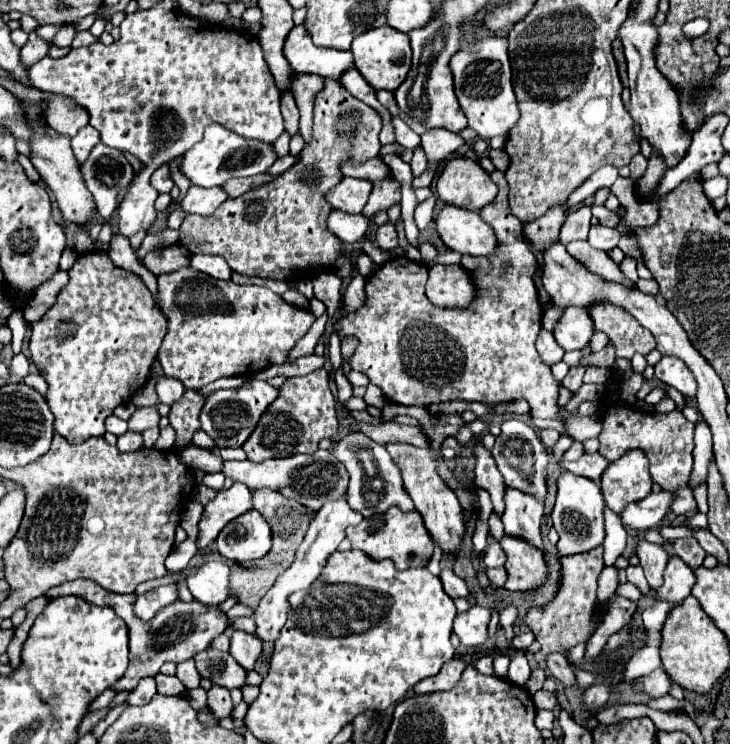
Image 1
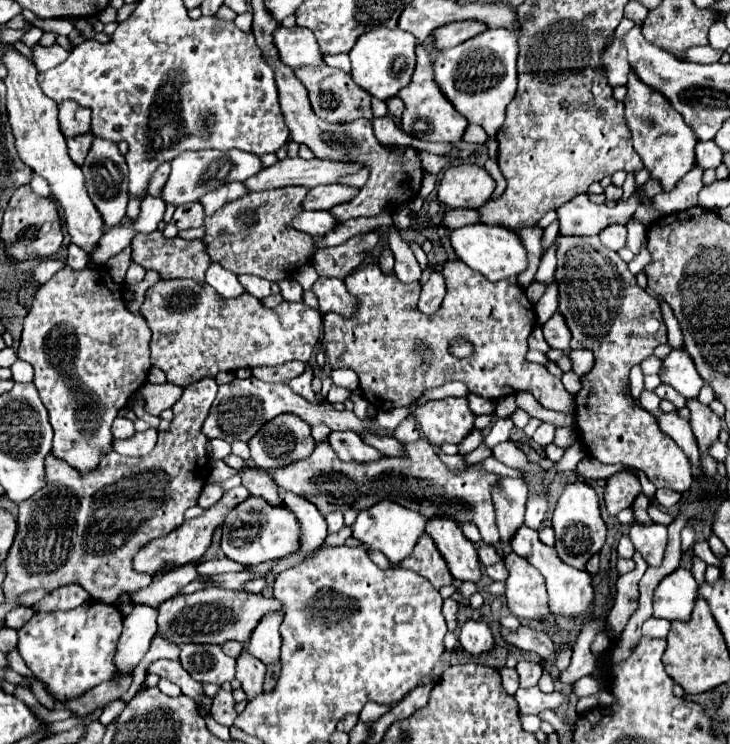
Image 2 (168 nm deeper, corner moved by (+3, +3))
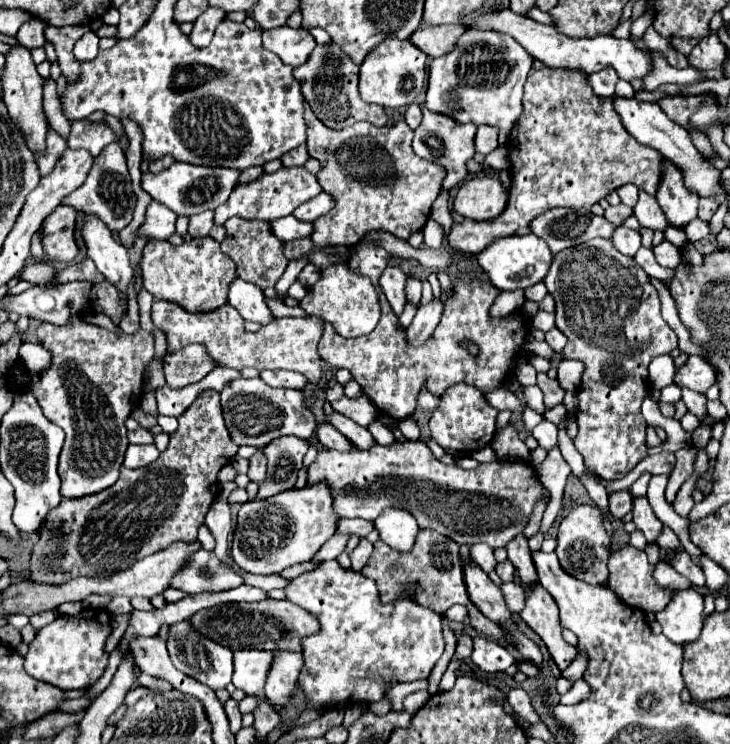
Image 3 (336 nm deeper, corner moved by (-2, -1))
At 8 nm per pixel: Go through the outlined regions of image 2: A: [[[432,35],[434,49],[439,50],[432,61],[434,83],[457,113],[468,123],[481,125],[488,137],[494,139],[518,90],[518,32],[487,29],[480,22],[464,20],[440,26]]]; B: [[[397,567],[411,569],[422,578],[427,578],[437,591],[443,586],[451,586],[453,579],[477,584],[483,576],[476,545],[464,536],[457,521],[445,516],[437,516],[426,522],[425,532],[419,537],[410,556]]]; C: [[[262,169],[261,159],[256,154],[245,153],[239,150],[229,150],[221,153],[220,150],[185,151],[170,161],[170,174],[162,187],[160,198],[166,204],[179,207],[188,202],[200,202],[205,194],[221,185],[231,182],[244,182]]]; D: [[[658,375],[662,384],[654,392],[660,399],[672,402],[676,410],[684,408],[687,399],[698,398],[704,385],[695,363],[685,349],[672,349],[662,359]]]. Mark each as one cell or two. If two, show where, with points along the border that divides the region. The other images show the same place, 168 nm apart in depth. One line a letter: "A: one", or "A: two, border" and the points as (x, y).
A: two, border (488, 29), (469, 37), (457, 45), (439, 51)
B: two, border (424, 532), (434, 542), (453, 578)
C: one
D: two, border (662, 384), (667, 383), (686, 399)

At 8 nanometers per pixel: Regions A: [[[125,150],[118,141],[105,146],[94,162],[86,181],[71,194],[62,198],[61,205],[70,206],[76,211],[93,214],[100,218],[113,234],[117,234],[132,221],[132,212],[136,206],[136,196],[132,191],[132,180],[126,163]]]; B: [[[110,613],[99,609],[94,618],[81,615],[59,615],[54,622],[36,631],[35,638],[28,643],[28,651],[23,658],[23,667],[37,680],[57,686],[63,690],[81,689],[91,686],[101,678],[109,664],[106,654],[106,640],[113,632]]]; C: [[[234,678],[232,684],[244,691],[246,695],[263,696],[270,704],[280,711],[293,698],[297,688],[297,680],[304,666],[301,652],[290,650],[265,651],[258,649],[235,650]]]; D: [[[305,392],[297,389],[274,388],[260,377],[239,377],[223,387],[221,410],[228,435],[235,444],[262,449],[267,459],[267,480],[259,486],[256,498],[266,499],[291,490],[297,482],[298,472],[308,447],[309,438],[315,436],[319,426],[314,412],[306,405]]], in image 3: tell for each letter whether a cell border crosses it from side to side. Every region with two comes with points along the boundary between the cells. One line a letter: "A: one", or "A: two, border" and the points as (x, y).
A: one
B: one
C: two, border (271, 651), (272, 659), (265, 674), (264, 684), (260, 692), (261, 695)
D: two, border (306, 441), (301, 437), (286, 434), (270, 441), (261, 448)

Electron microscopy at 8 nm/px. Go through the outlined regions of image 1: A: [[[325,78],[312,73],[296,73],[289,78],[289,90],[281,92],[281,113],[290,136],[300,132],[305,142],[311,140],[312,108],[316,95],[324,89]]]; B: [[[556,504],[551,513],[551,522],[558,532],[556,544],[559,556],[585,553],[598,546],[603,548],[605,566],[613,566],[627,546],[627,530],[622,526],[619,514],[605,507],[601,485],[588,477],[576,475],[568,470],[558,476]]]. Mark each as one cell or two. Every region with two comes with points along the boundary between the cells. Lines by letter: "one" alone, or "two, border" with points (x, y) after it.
A: two, border (289, 89), (298, 109), (299, 131)
B: two, border (605, 507), (602, 512), (604, 535), (601, 545)

